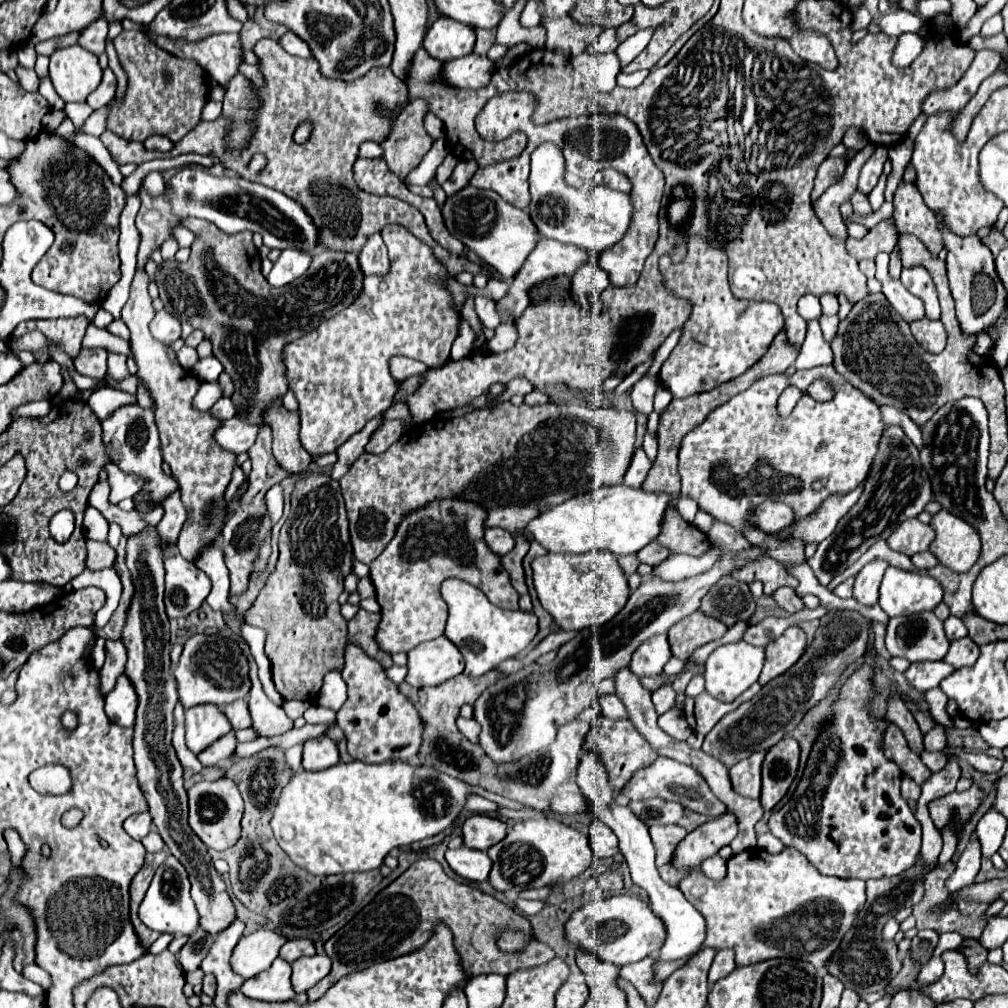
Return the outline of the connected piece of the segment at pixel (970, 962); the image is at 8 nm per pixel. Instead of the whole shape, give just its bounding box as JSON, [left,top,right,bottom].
[957,941,987,975]

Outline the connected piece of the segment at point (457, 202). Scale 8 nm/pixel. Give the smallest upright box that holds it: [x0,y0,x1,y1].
[443,185,541,281]

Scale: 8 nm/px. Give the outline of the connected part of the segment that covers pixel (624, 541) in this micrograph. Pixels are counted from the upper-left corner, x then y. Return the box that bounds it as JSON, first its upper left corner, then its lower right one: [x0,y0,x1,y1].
[527,479,699,557]

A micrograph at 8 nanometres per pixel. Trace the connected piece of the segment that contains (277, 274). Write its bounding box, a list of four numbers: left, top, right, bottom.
[267,249,313,287]

